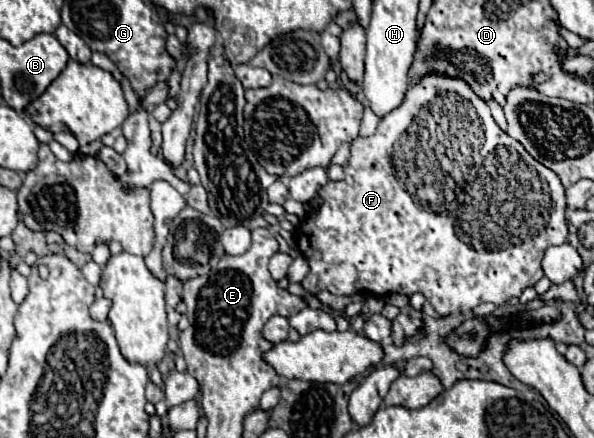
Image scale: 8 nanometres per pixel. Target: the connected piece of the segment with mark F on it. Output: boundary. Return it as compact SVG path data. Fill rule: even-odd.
M428 75L422 77L416 85L410 85L406 91L404 103L388 113L374 135L370 137L356 137L352 141L352 153L348 161L344 163L344 179L342 181L330 181L322 187L318 193L322 203L320 207L308 215L296 229L296 239L302 255L308 259L310 271L300 283L310 295L316 295L316 291L330 291L332 295L340 297L352 297L356 293L372 293L376 297L382 295L392 295L392 293L422 293L426 297L422 313L440 319L450 313L466 313L476 309L482 303L496 303L502 305L510 297L518 297L522 289L534 287L538 279L542 279L542 255L550 245L560 245L568 237L568 225L564 219L564 209L566 209L566 197L564 197L564 187L556 173L540 165L536 159L532 159L522 145L518 145L510 135L502 133L498 125L494 123L490 115L490 107L474 95L474 91L460 79L450 79L450 77L440 77L440 75ZM404 183L414 185L414 195L404 189Z

